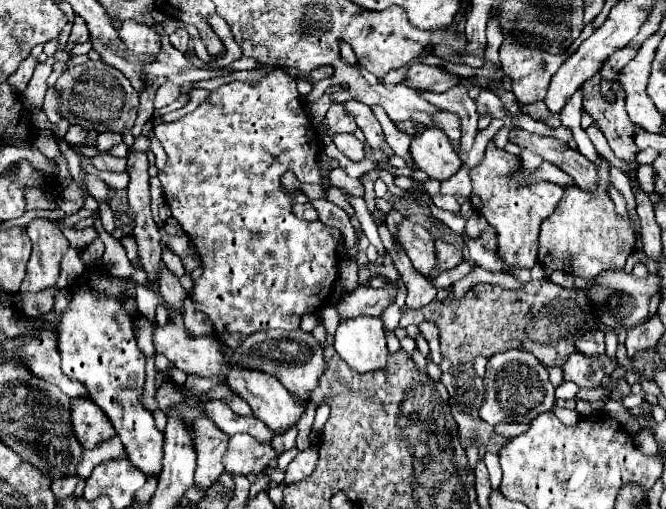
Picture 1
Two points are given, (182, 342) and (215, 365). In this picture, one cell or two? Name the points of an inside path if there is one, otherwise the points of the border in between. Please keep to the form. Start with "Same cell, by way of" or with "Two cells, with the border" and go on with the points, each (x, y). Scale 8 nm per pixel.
Same cell, by way of (211, 356)

